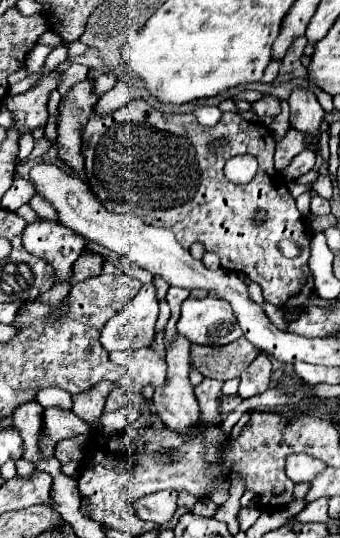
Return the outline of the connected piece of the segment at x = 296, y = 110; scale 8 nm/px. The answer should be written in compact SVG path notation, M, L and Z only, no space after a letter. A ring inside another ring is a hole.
M295 88L289 96L289 108L291 128L305 134L317 134L317 128L323 120L323 108L315 94L311 94L307 88Z

